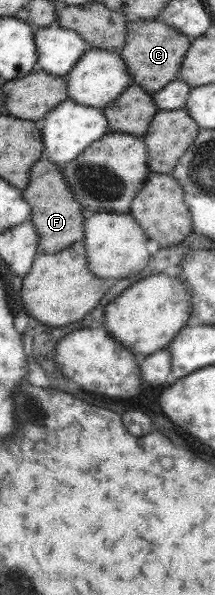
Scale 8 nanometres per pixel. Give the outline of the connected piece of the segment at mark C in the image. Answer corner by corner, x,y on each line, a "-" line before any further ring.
129,18
125,25
124,44
118,55
124,63
130,85
139,86
147,94
153,94
178,78
179,68
188,47
189,40
186,36
159,19

